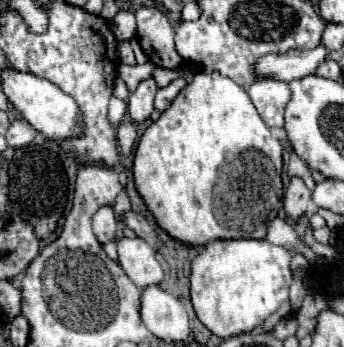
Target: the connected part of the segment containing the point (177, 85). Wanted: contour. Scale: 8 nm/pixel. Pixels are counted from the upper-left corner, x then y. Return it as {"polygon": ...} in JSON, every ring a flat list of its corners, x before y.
{"polygon":[[181,78,181,80,173,80,173,84,161,88,161,90,157,92,157,96,155,96,155,110,163,112,163,110,173,102,173,98,181,92,181,88,183,88,185,84,187,84,187,80]]}

